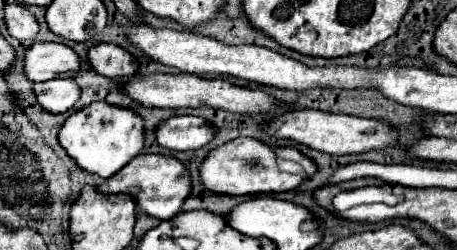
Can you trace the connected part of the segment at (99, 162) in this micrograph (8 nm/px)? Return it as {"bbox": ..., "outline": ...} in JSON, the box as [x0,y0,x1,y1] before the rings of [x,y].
{"bbox":[58,102,144,178],"outline":[[[92,102],[68,116],[68,120],[60,128],[58,140],[68,156],[72,156],[80,164],[80,168],[90,174],[98,174],[100,178],[110,178],[132,158],[142,154],[144,120],[130,108],[112,106],[108,102]]]}

